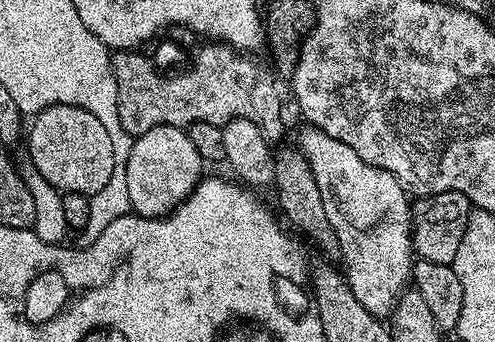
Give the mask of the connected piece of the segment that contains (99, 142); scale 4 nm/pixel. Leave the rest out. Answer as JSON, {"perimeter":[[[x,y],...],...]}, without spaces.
{"perimeter":[[[53,105],[42,110],[29,122],[30,161],[33,170],[55,186],[62,193],[99,193],[112,179],[114,170],[114,152],[112,139],[104,123],[84,111],[84,107],[75,105]]]}

